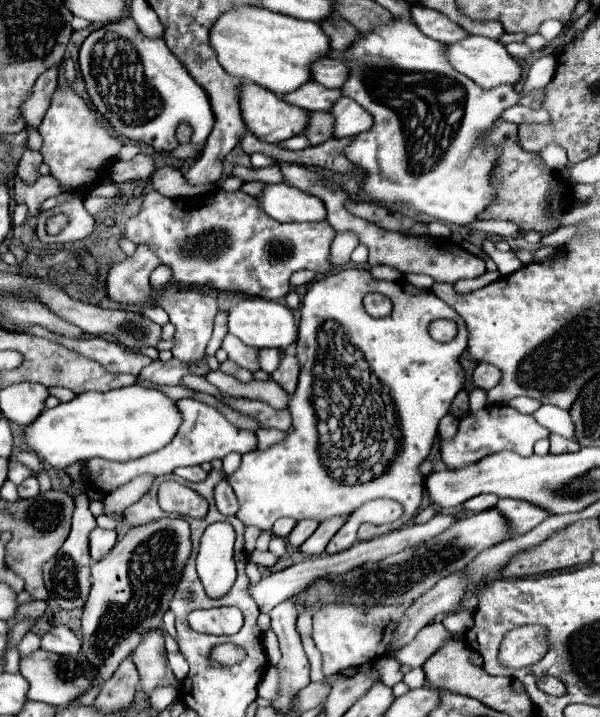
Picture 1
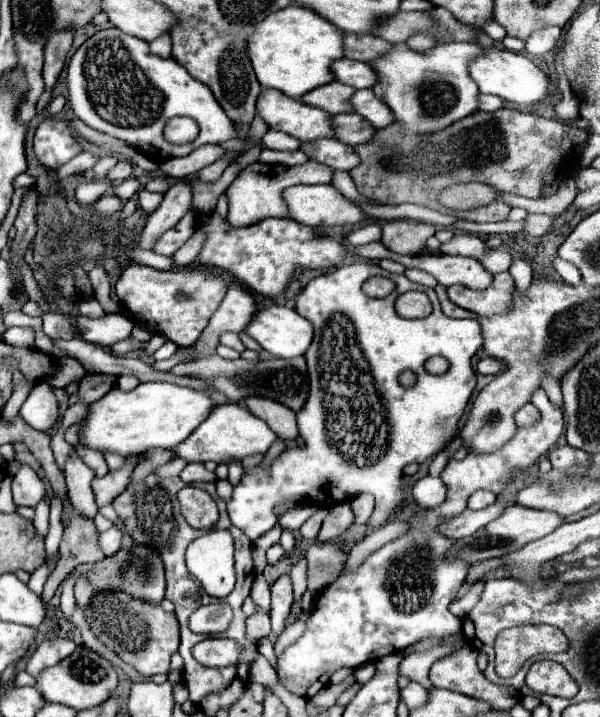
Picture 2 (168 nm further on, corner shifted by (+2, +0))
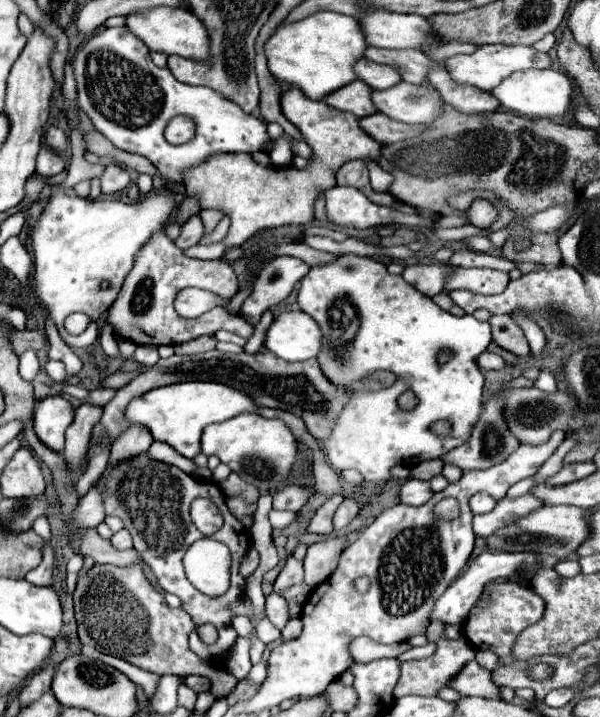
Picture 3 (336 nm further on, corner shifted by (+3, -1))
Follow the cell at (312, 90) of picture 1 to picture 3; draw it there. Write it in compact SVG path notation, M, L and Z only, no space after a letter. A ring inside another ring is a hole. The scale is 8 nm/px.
M353 80L347 86L327 94L323 98L323 102L337 108L337 110L357 114L357 118L363 118L363 116L371 116L377 112L373 102L369 100L369 94L371 94L371 88L365 86L365 82Z

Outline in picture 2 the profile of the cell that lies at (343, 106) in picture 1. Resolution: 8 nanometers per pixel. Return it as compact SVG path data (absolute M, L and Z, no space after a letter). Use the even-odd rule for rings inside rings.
M362 89L356 91L356 95L352 97L352 105L356 109L358 115L362 115L364 119L368 119L376 129L388 127L396 121L394 113L390 111L390 107L386 107L386 103L382 103L372 89Z

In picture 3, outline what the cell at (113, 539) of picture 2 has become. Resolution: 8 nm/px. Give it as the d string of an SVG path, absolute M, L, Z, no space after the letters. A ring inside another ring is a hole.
M123 528L123 530L119 530L119 532L115 532L113 536L111 536L111 544L117 548L117 550L127 550L127 548L131 548L131 536L129 536L129 532Z

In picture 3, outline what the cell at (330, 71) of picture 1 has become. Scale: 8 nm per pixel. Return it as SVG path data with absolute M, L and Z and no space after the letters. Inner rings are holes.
M357 60L355 66L355 76L359 80L363 80L367 86L371 86L373 90L381 90L381 88L389 88L395 86L397 82L401 82L401 76L397 76L397 70L391 70L389 66L371 62L371 60Z

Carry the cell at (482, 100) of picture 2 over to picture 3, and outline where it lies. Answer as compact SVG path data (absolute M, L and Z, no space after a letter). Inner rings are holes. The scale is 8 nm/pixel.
M431 68L427 78L441 92L443 100L461 112L475 114L475 112L493 112L499 108L499 102L497 98L493 98L493 94L479 88L457 86L449 82L449 76L445 74L443 68Z

